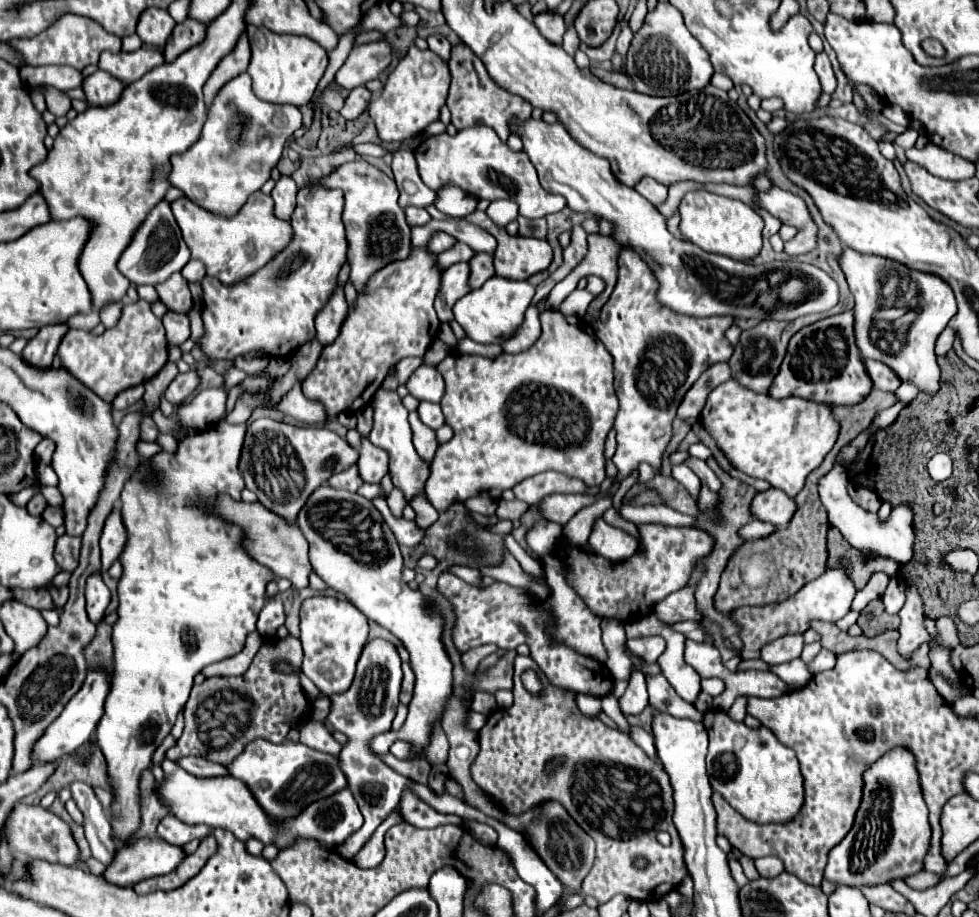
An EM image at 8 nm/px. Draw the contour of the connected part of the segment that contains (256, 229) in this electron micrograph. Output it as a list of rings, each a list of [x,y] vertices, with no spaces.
[[[258,190],[258,194],[250,194],[246,206],[242,206],[234,218],[218,218],[218,214],[210,214],[210,210],[194,206],[188,198],[172,202],[172,212],[192,258],[204,262],[206,274],[222,280],[224,284],[238,284],[254,274],[254,270],[266,266],[266,262],[270,262],[274,254],[282,252],[290,244],[290,238],[294,238],[290,222],[282,222],[282,218],[274,214],[272,202],[274,200],[270,196]]]

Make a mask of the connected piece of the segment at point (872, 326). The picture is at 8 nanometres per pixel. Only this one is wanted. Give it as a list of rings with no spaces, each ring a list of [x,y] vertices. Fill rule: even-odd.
[[[844,248],[840,266],[856,300],[854,334],[860,354],[864,358],[886,362],[886,366],[890,366],[894,374],[902,378],[902,382],[910,382],[922,394],[934,396],[940,388],[940,368],[936,364],[934,342],[946,328],[948,320],[956,314],[956,300],[950,286],[934,274],[922,274],[888,258],[866,256],[852,248]],[[892,270],[896,274],[894,286]],[[884,308],[918,308],[918,312],[912,322],[906,322],[906,316],[898,320],[886,320]]]

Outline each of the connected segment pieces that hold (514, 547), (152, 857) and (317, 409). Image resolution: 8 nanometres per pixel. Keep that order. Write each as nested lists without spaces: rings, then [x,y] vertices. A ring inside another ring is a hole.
[[[512,533],[504,535],[504,542],[506,547],[510,550],[512,555],[518,560],[522,569],[529,575],[546,578],[545,572],[541,564],[532,559],[523,548],[517,543]]]
[[[140,838],[140,840],[134,840],[132,844],[116,850],[116,854],[114,854],[112,862],[106,866],[102,878],[110,884],[118,884],[118,886],[126,888],[126,886],[134,886],[146,878],[172,872],[182,862],[182,858],[184,858],[184,852],[180,846],[172,846],[160,838]]]
[[[294,386],[294,390],[286,398],[282,398],[282,402],[278,402],[278,406],[274,406],[272,410],[278,410],[282,414],[290,414],[292,418],[306,422],[306,424],[326,422],[324,406],[320,402],[312,402],[312,400],[304,398],[300,386]]]

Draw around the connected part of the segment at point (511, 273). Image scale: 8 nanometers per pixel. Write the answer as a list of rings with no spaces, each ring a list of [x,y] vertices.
[[[472,212],[464,216],[464,220],[482,226],[496,238],[498,246],[494,252],[494,268],[498,276],[526,280],[528,276],[548,268],[552,260],[552,248],[546,240],[534,236],[510,236],[504,228],[494,226],[484,212]]]

